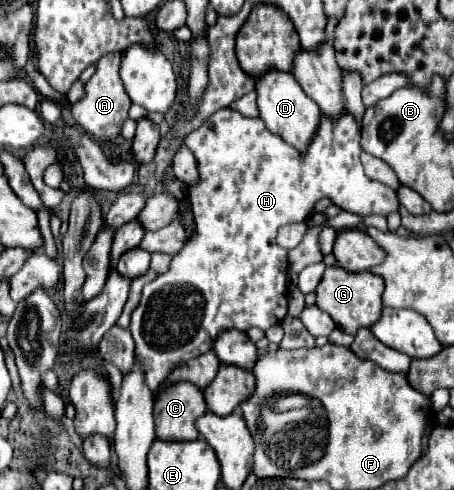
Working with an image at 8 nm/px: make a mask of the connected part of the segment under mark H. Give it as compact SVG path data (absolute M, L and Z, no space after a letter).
M226 107L208 117L200 129L192 131L184 139L198 163L198 181L188 185L196 231L186 241L182 251L172 259L168 271L144 285L140 303L132 311L130 319L130 333L136 343L136 361L144 369L145 383L152 391L166 381L168 373L176 365L182 365L190 357L198 357L200 353L212 349L212 343L220 331L248 331L254 325L266 331L286 317L288 251L276 245L276 231L280 225L304 221L310 217L316 201L324 197L328 197L340 209L360 215L378 213L386 217L398 209L396 191L366 177L362 169L360 129L360 123L350 111L342 111L340 117L328 117L322 113L308 151L300 153L280 135L270 133L258 117L248 119Z

